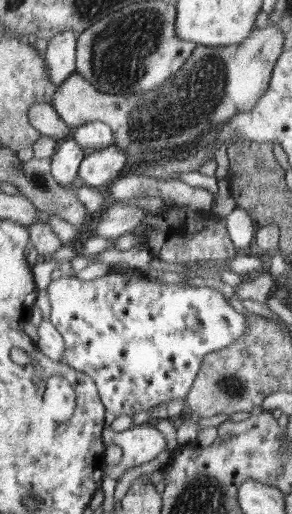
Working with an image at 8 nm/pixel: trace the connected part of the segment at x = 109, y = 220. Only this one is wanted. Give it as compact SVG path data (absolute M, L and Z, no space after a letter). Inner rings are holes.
M120 202L107 204L102 210L101 221L97 224L97 237L117 239L125 232L139 228L143 220L145 209Z

